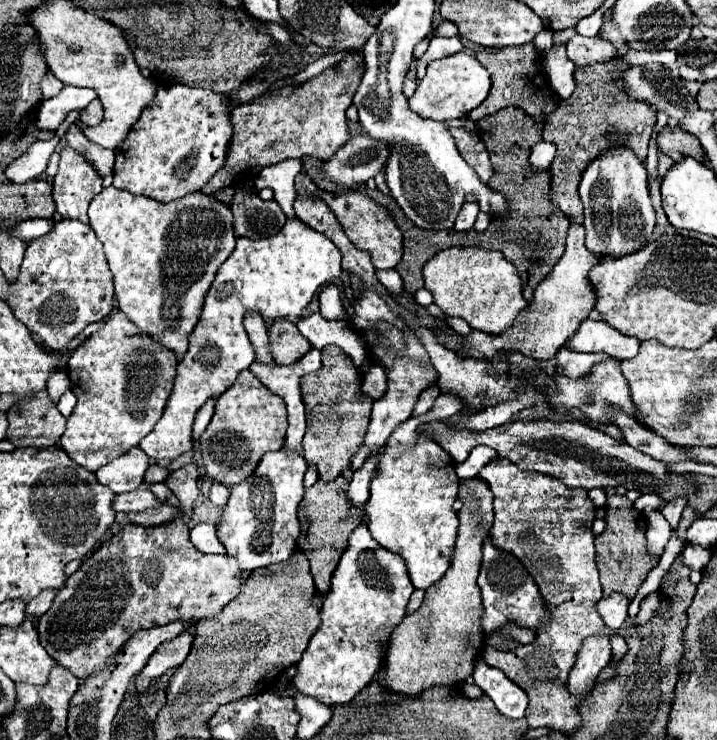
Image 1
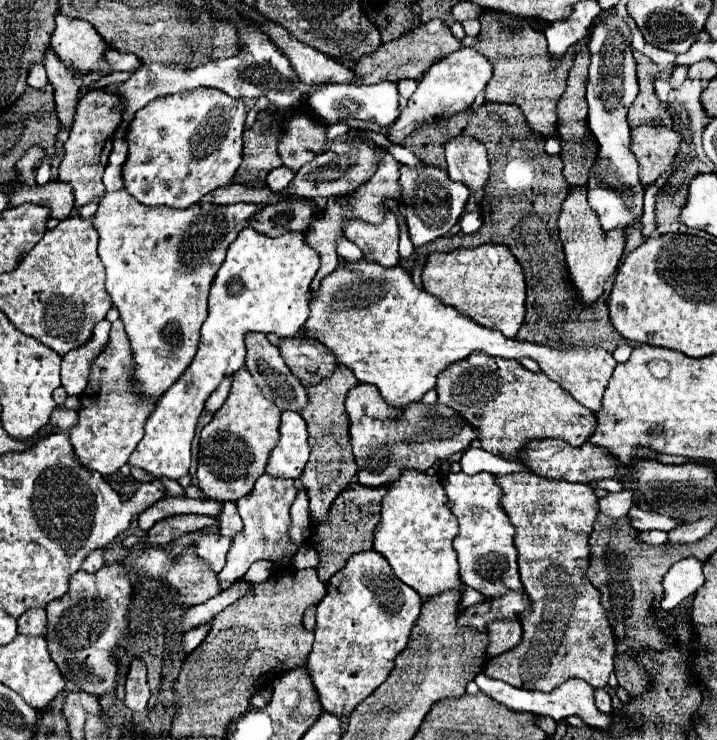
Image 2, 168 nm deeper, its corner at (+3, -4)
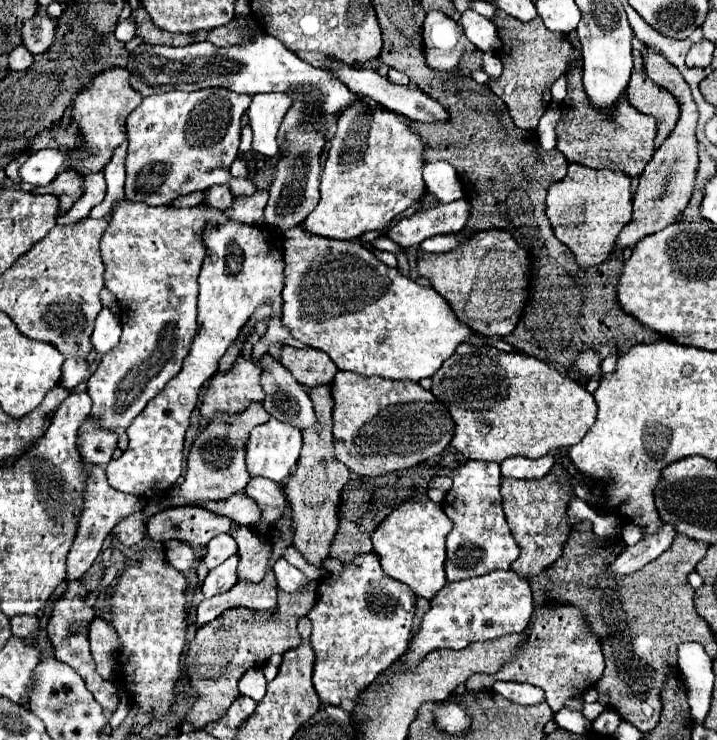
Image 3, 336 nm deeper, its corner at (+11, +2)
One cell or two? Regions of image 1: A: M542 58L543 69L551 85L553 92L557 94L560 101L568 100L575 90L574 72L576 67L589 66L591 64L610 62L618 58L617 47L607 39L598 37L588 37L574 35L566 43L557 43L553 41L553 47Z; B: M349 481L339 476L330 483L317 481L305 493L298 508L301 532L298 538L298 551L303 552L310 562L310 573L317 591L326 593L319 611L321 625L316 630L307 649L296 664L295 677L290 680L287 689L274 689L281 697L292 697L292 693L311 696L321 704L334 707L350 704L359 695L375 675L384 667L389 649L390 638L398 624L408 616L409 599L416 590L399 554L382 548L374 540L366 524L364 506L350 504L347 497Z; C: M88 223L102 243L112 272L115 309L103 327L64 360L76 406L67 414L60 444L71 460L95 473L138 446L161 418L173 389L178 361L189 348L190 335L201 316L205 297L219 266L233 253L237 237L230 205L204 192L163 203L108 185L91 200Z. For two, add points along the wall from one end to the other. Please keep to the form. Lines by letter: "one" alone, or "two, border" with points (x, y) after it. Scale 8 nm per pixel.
A: two, border (566, 43), (565, 53), (576, 66)
B: two, border (365, 523), (361, 523), (350, 534), (347, 546), (332, 571), (327, 593)
C: two, border (115, 308), (143, 334), (148, 335), (169, 349), (178, 360)

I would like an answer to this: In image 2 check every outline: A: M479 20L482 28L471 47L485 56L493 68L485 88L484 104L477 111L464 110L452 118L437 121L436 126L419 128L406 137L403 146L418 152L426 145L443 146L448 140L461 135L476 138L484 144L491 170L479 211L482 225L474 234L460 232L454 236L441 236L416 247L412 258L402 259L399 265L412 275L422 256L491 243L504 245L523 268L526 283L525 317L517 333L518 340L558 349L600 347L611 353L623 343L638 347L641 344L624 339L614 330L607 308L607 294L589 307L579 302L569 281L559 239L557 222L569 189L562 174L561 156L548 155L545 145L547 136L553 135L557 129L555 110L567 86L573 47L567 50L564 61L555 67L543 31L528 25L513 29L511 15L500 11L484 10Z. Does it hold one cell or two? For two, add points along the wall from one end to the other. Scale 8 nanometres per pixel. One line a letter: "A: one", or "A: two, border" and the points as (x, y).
A: two, border (484, 103), (489, 101), (514, 104), (523, 114), (527, 124), (534, 131), (546, 137)

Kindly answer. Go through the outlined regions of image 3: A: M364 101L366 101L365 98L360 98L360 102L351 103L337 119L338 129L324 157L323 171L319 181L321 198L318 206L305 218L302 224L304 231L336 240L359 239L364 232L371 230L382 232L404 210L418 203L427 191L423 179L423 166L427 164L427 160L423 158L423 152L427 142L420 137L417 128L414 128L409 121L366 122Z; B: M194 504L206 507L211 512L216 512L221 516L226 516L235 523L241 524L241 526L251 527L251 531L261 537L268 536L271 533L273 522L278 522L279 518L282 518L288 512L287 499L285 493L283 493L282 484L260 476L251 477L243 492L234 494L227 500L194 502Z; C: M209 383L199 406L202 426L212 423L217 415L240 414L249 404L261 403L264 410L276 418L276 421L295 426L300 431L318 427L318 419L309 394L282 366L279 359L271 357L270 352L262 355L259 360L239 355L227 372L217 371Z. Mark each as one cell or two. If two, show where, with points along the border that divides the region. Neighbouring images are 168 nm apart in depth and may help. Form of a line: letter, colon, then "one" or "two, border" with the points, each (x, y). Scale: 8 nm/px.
A: one
B: two, border (242, 493), (251, 497), (260, 509), (260, 518), (251, 527)
C: two, border (258, 360), (262, 367), (260, 375), (260, 384), (264, 392), (262, 403)

